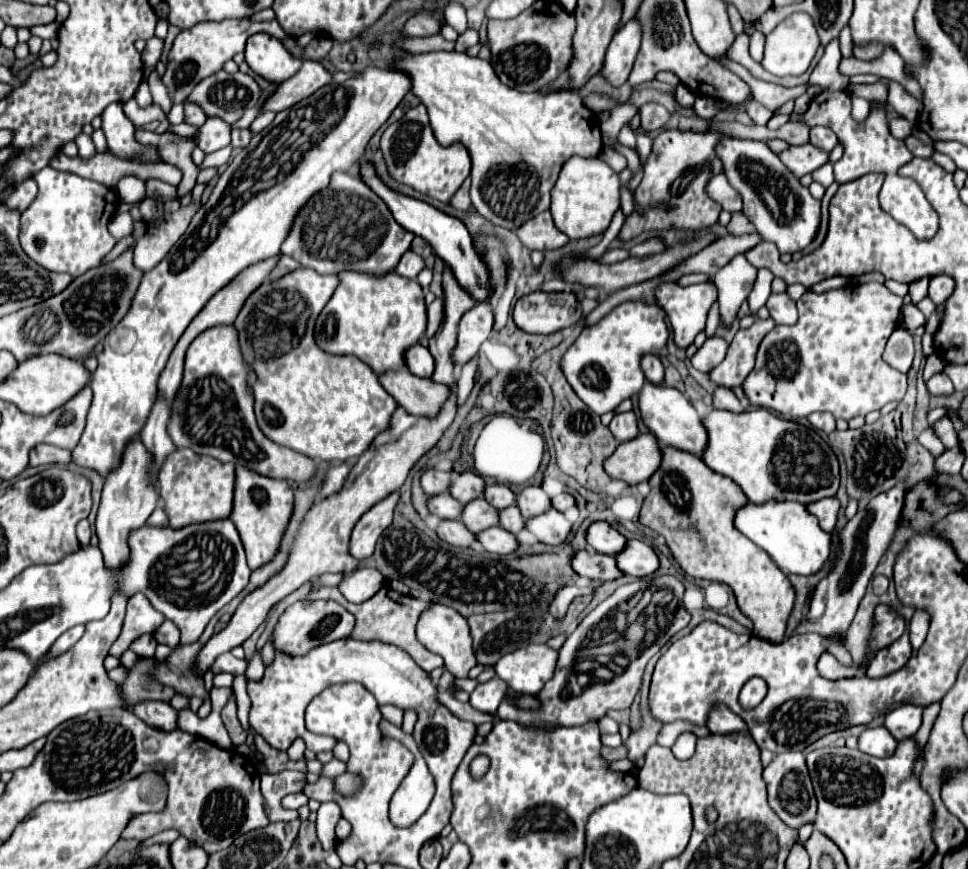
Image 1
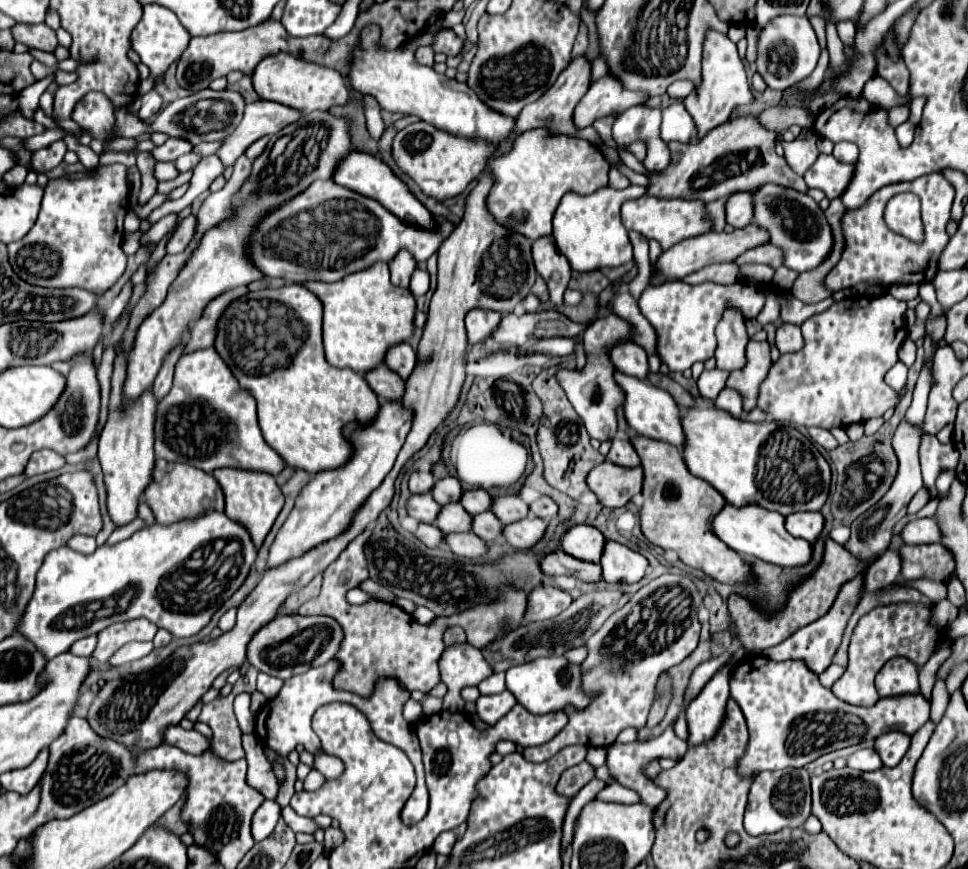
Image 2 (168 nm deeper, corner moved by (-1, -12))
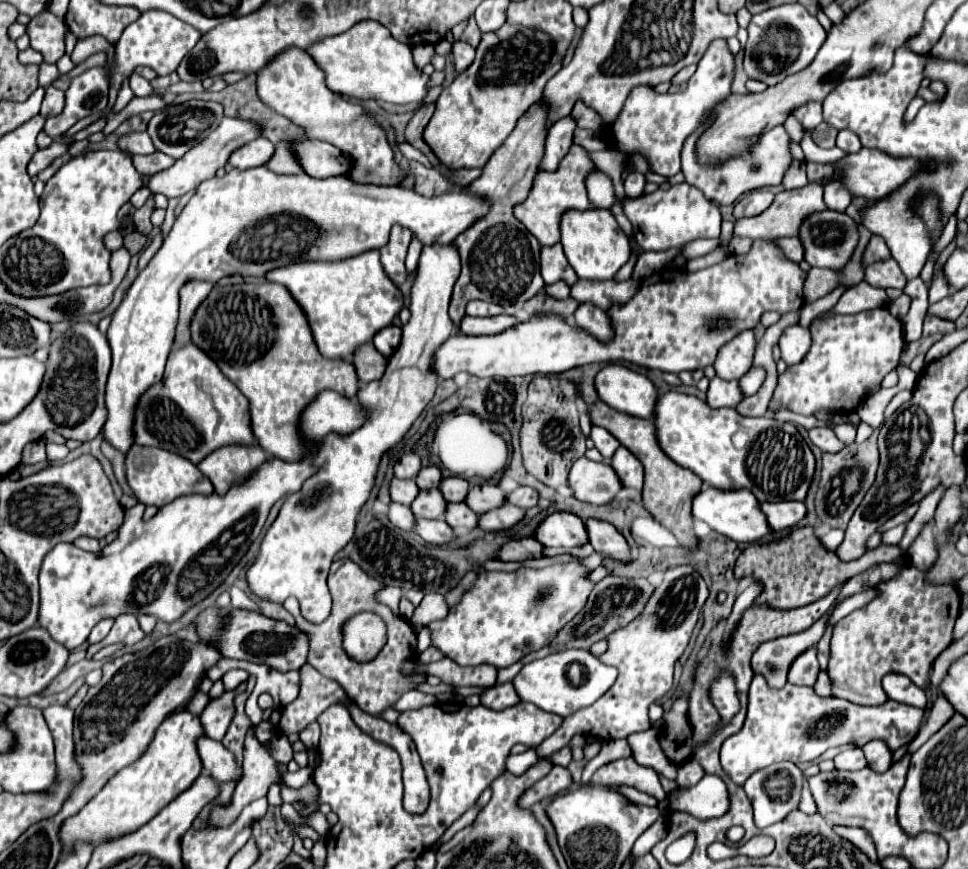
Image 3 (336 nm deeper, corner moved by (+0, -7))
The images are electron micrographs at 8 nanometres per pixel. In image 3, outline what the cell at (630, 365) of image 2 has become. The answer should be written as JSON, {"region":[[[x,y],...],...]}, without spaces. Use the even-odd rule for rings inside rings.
{"region":[[[591,302],[579,304],[579,308],[575,310],[575,322],[579,328],[589,330],[589,334],[593,334],[599,340],[609,340],[613,336],[613,330],[609,326],[609,318],[607,318],[605,310],[597,308]]]}

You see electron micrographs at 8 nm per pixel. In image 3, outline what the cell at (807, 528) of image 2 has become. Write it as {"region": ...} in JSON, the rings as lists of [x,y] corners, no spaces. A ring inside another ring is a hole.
{"region":[[[759,502],[759,510],[765,514],[769,528],[775,532],[795,526],[805,516],[803,502]]]}

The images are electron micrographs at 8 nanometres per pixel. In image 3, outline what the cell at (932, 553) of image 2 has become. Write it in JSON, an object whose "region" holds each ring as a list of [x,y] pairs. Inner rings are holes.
{"region":[[[811,526],[795,528],[787,536],[767,542],[767,544],[749,544],[735,564],[735,576],[741,580],[745,576],[753,576],[755,580],[763,582],[763,592],[755,600],[755,604],[765,602],[777,610],[791,610],[797,606],[807,606],[817,598],[823,598],[837,582],[849,580],[875,564],[893,562],[895,558],[905,558],[905,552],[899,546],[881,544],[875,550],[865,552],[861,558],[853,562],[841,562],[835,552],[827,552],[813,534]]]}

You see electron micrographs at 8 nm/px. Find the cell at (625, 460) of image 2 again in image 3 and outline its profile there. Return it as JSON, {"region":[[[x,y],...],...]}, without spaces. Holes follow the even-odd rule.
{"region":[[[621,446],[617,450],[617,454],[611,458],[611,466],[613,466],[615,474],[621,478],[623,488],[633,488],[633,490],[641,492],[641,488],[643,488],[643,466],[641,466],[641,462],[637,462],[637,458],[633,458],[633,454],[629,454],[629,450],[625,450]]]}

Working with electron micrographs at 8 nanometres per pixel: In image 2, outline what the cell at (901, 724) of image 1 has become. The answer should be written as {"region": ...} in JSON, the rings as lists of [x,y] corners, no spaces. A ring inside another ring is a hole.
{"region":[[[902,731],[884,733],[876,739],[874,749],[882,755],[882,761],[884,761],[886,767],[894,767],[894,765],[900,763],[900,759],[910,749],[910,735],[906,735]]]}

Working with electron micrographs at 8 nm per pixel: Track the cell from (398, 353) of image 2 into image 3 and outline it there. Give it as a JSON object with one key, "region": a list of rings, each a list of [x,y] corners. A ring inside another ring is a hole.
{"region":[[[397,324],[385,326],[373,336],[373,344],[383,356],[389,356],[397,348],[399,340],[401,340],[401,328]]]}

